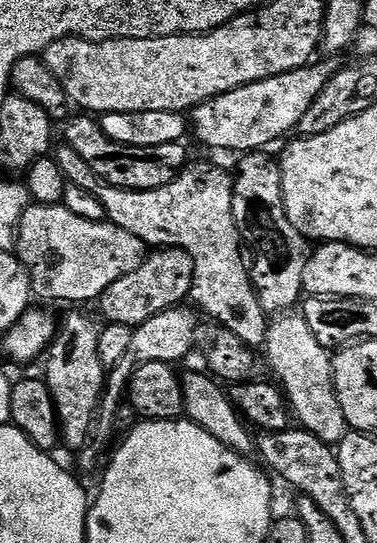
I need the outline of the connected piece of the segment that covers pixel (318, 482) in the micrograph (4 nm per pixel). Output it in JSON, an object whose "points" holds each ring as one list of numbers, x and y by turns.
{"points":[[291,427,285,433,264,433,258,438,257,453,258,456,263,456,262,464,272,474,280,473,293,488,300,489,298,492,302,496,313,498,318,505,327,507,330,506,330,501,344,500,343,476,338,452,306,429]]}

